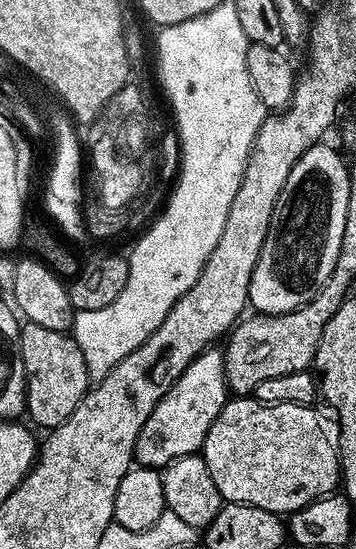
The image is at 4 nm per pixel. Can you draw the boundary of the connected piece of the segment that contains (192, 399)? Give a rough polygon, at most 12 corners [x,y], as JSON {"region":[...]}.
{"region":[[224,352],[186,365],[138,433],[163,469],[203,448],[229,398]]}

